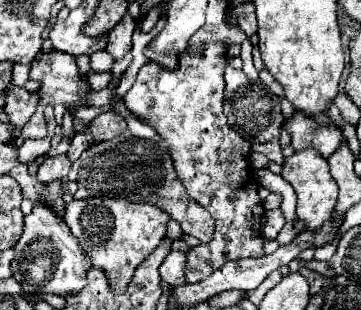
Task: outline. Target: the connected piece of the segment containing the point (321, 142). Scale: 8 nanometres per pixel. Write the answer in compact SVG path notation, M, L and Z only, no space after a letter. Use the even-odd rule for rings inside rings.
M294 112L290 118L284 118L284 128L292 138L294 150L316 148L324 158L328 158L342 142L342 132L336 126L316 124L302 112Z

